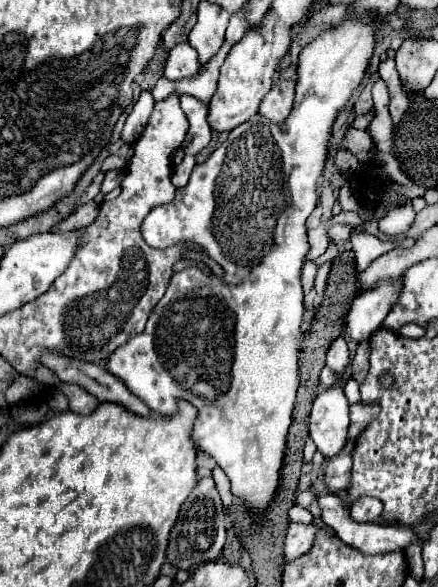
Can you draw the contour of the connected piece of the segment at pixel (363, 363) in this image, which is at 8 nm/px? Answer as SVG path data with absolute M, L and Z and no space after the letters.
M361 341L359 347L357 347L357 353L351 361L351 377L355 381L363 381L367 377L367 371L369 371L369 343L367 341Z

